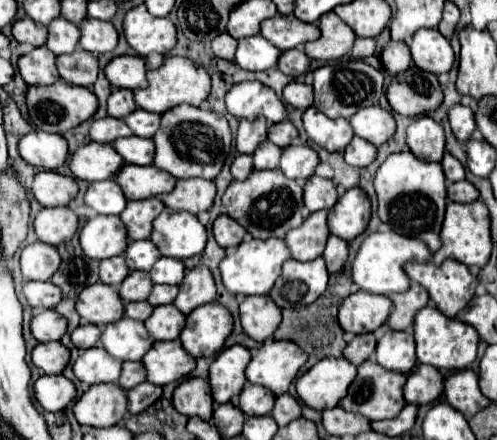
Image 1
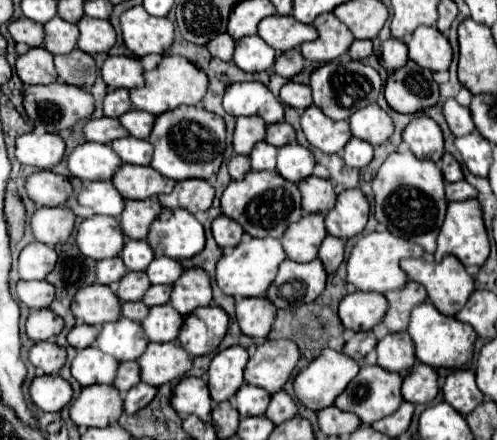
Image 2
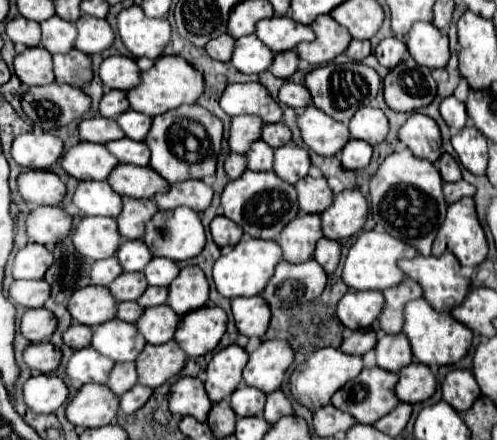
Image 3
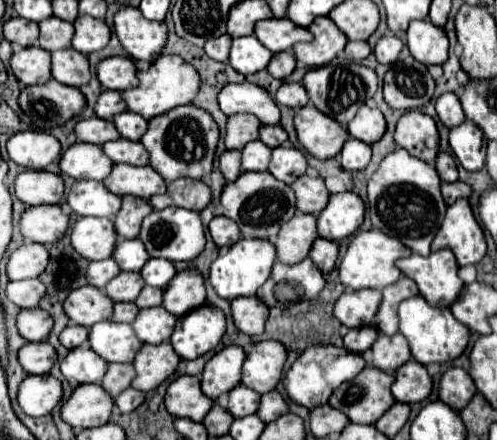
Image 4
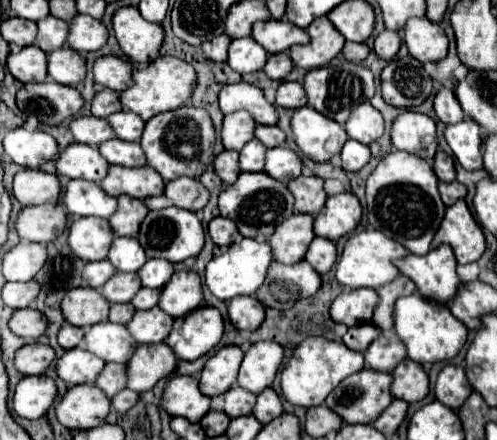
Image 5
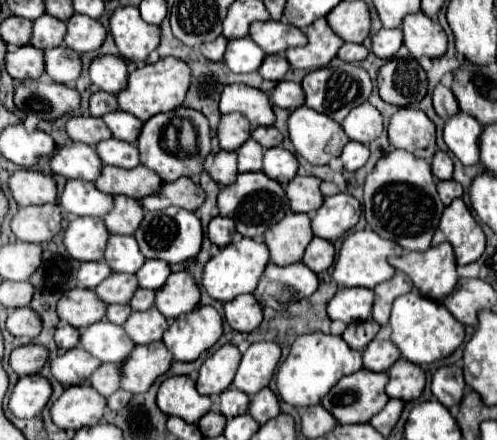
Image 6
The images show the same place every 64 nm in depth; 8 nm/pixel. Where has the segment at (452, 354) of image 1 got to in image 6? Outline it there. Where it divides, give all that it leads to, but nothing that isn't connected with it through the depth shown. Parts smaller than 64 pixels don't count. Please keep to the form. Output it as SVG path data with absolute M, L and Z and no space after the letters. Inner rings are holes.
M416 288L396 298L388 326L392 330L390 340L400 348L402 358L414 364L430 364L446 358L464 342L464 326L446 310L444 304L424 298Z

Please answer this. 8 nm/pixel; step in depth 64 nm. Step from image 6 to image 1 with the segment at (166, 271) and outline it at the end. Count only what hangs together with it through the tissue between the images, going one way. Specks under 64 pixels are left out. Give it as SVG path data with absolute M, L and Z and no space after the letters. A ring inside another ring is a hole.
M158 258L150 270L154 284L178 284L184 278L184 262L176 258Z

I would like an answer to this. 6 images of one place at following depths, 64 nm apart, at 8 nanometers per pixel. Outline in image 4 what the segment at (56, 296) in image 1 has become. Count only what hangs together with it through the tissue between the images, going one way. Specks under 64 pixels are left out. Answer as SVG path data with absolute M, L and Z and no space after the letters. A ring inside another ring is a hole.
M38 278L8 282L8 286L6 286L6 298L20 308L36 308L40 298L44 296L44 292L46 292L46 288Z

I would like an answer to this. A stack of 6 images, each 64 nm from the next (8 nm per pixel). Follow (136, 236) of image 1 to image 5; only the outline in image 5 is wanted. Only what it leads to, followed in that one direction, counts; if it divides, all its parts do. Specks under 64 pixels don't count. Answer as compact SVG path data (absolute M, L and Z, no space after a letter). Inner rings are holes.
M118 196L118 210L108 218L108 222L116 236L134 236L138 234L138 222L142 222L146 214L148 208L142 200Z

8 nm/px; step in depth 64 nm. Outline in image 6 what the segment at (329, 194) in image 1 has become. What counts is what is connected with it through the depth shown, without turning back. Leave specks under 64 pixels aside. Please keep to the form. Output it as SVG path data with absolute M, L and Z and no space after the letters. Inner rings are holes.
M296 176L286 184L286 194L290 200L292 212L316 212L320 204L324 202L324 196L320 192L320 182L314 176Z

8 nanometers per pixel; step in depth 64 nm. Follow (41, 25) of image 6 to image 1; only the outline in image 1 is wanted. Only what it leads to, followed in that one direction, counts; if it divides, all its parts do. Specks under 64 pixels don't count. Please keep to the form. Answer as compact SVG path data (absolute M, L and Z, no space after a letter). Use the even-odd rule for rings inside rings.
M58 16L48 24L46 48L56 56L74 52L78 46L78 40L80 40L80 28L72 22L66 22L62 16Z

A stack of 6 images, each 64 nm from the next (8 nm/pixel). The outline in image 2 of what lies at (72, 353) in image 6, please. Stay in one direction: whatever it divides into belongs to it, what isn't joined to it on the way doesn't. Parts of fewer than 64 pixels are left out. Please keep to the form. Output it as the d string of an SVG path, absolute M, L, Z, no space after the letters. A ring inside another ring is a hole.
M88 346L78 350L76 358L72 360L72 376L82 384L112 384L116 376L118 362L108 358L108 354L96 350L96 346Z

